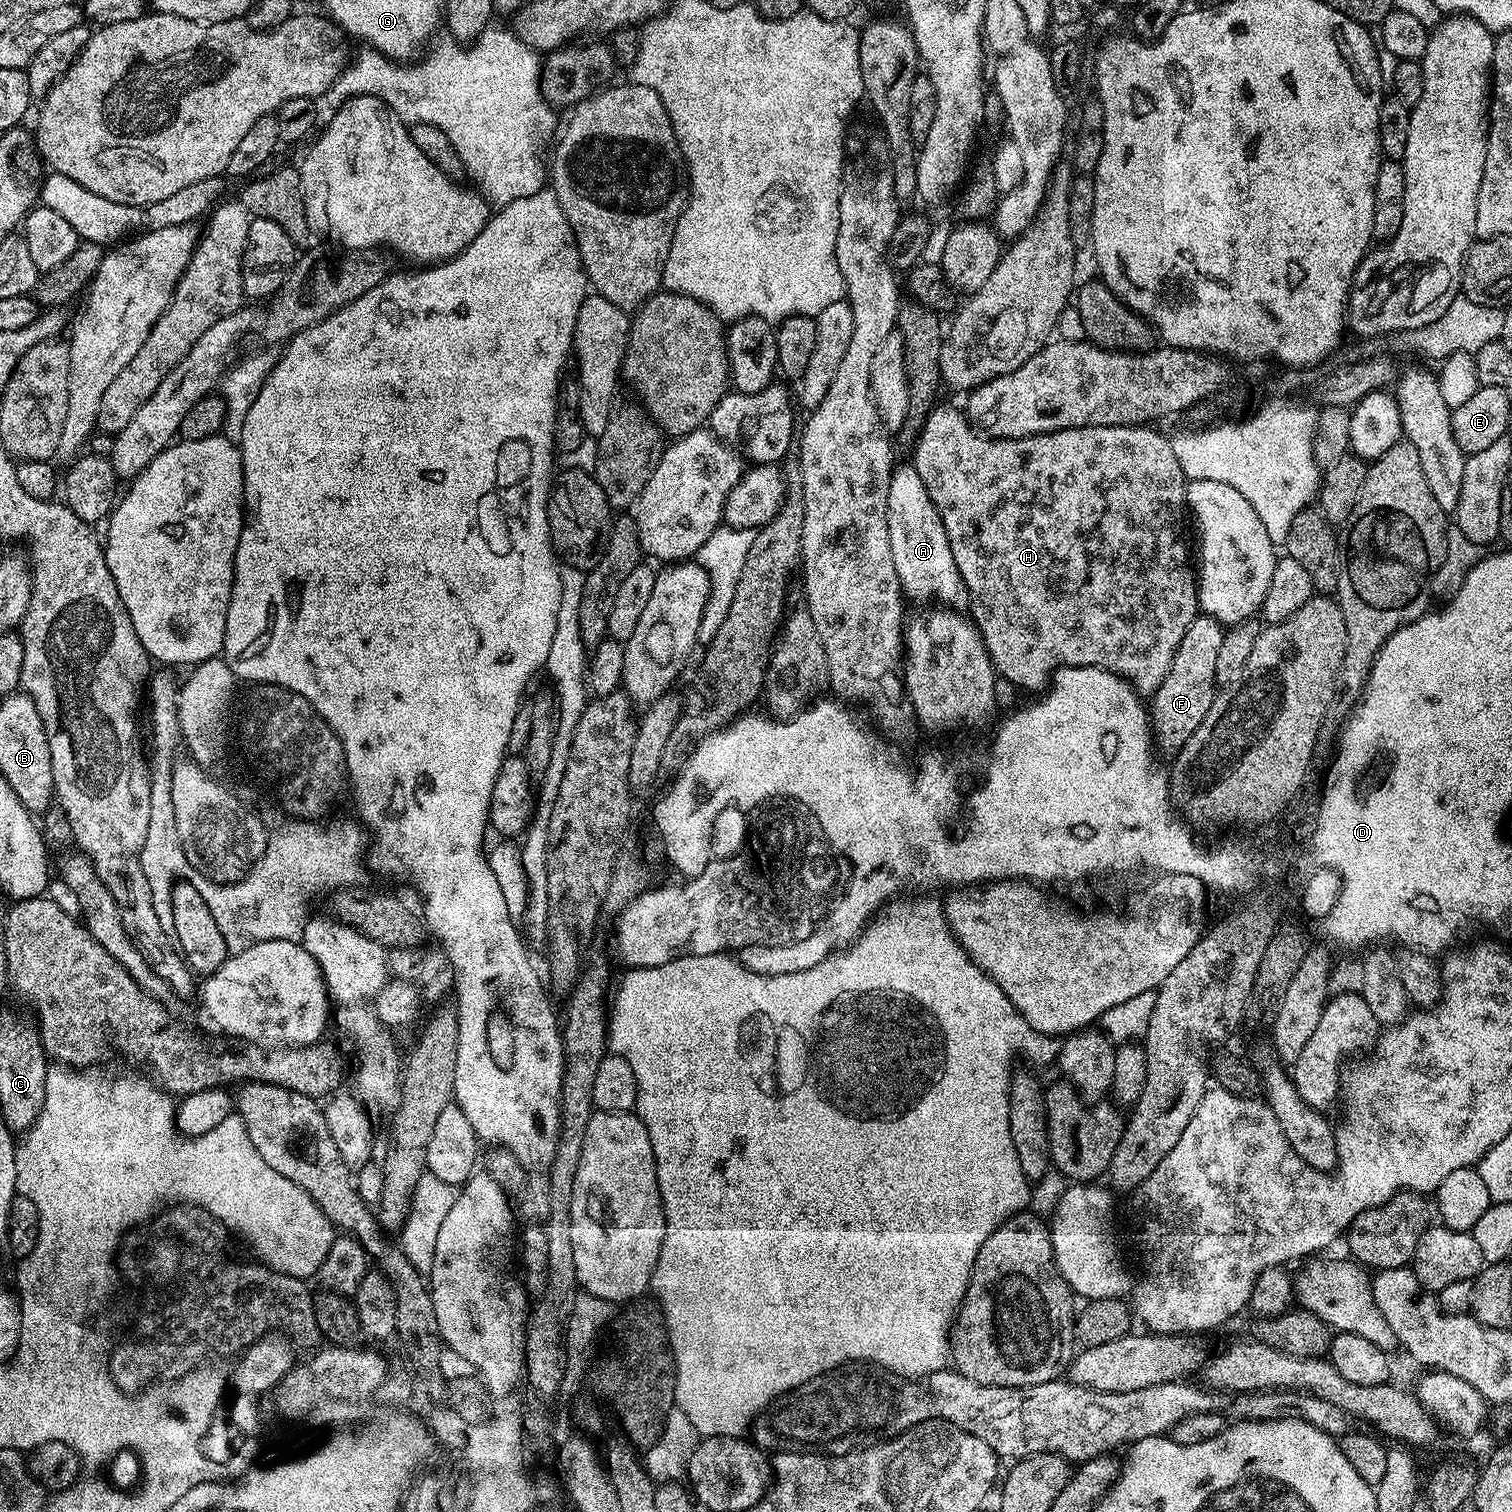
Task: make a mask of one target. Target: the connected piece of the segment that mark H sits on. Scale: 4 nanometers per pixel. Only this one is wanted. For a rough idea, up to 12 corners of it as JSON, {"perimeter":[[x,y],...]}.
{"perimeter":[[1152,426],[911,453],[992,666],[1151,694],[1198,614]]}

